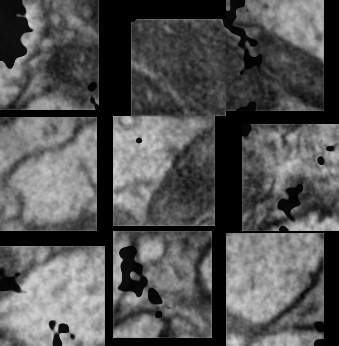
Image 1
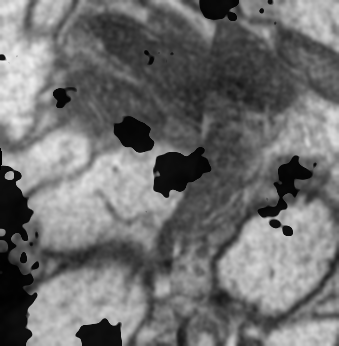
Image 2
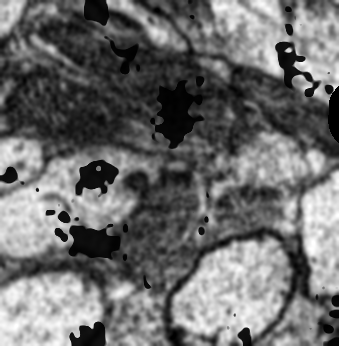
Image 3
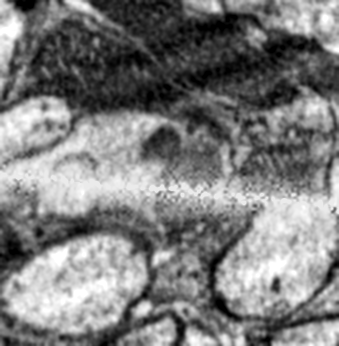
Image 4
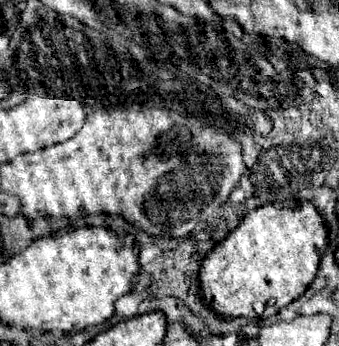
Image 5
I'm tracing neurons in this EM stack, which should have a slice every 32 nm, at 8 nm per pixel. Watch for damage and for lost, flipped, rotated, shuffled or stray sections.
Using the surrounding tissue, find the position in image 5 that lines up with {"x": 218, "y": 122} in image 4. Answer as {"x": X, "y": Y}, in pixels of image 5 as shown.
{"x": 233, "y": 118}

